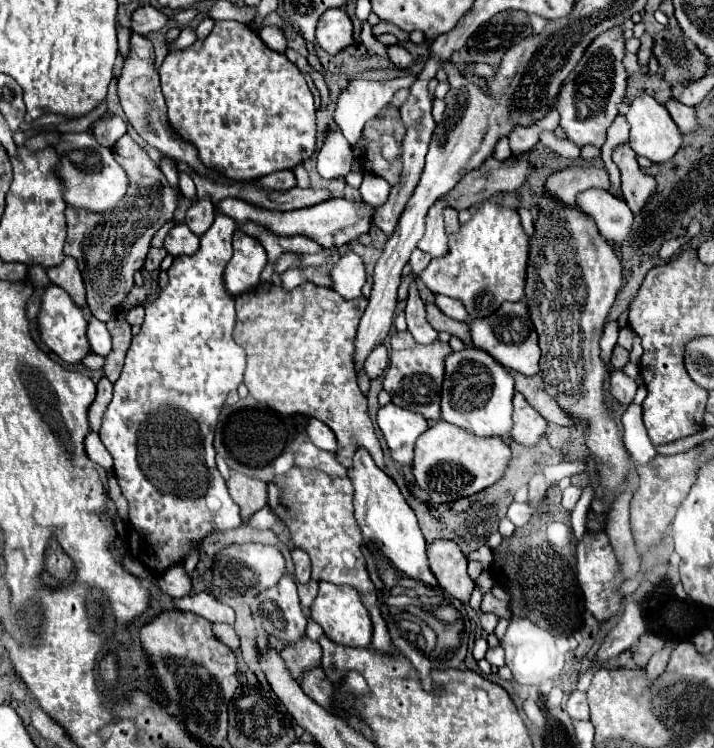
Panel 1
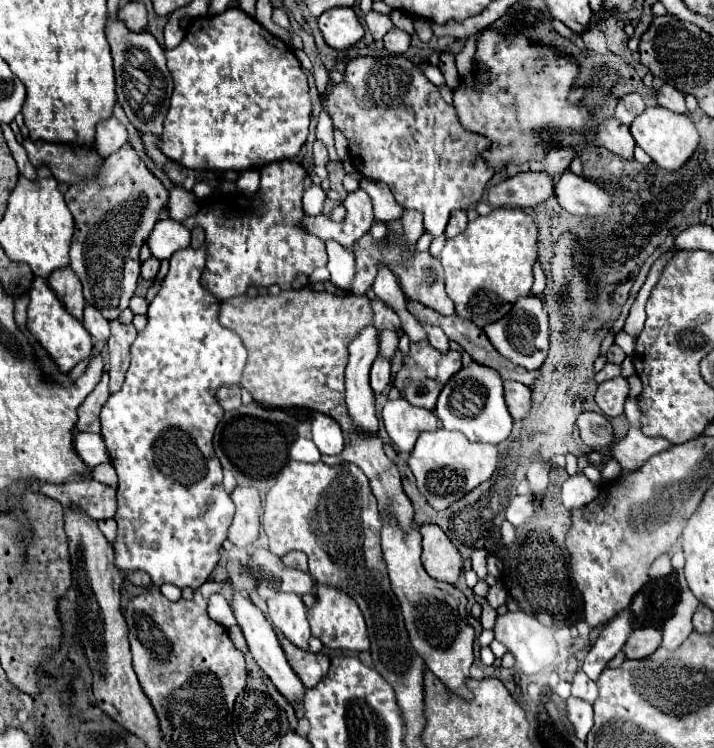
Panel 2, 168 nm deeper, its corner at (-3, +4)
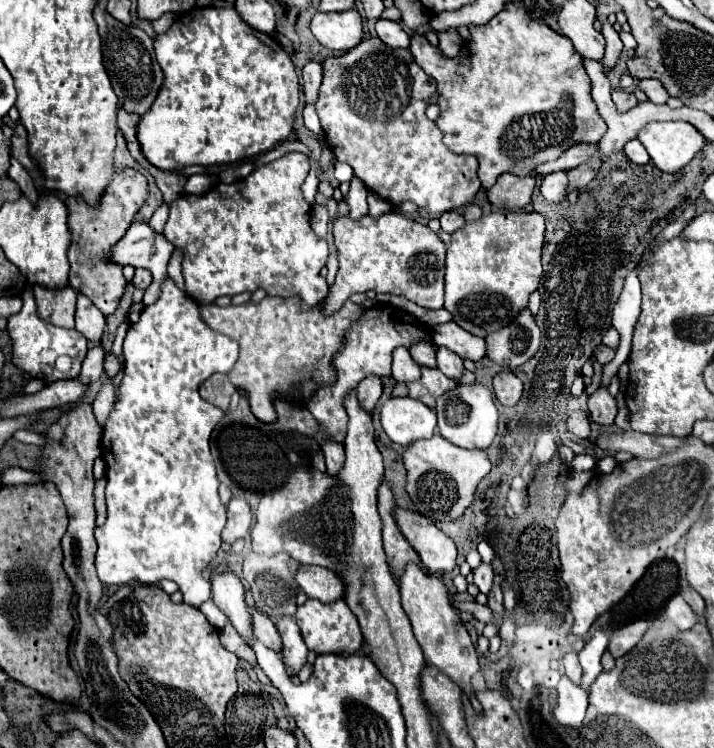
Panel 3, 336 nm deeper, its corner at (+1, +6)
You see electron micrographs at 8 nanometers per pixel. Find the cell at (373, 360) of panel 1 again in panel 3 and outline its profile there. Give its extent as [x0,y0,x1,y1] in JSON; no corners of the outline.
[356,374,384,412]

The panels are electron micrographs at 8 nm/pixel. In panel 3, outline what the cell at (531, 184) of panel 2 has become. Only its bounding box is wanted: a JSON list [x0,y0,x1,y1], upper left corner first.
[490,174,536,210]

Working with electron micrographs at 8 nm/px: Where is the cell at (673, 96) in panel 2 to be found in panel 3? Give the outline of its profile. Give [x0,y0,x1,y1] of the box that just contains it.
[638,80,670,104]

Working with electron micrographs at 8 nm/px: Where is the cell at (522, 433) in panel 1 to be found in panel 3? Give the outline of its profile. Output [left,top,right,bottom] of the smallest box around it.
[494,372,522,406]

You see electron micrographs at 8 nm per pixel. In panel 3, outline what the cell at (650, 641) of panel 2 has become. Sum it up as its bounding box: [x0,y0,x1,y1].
[608,620,648,658]

